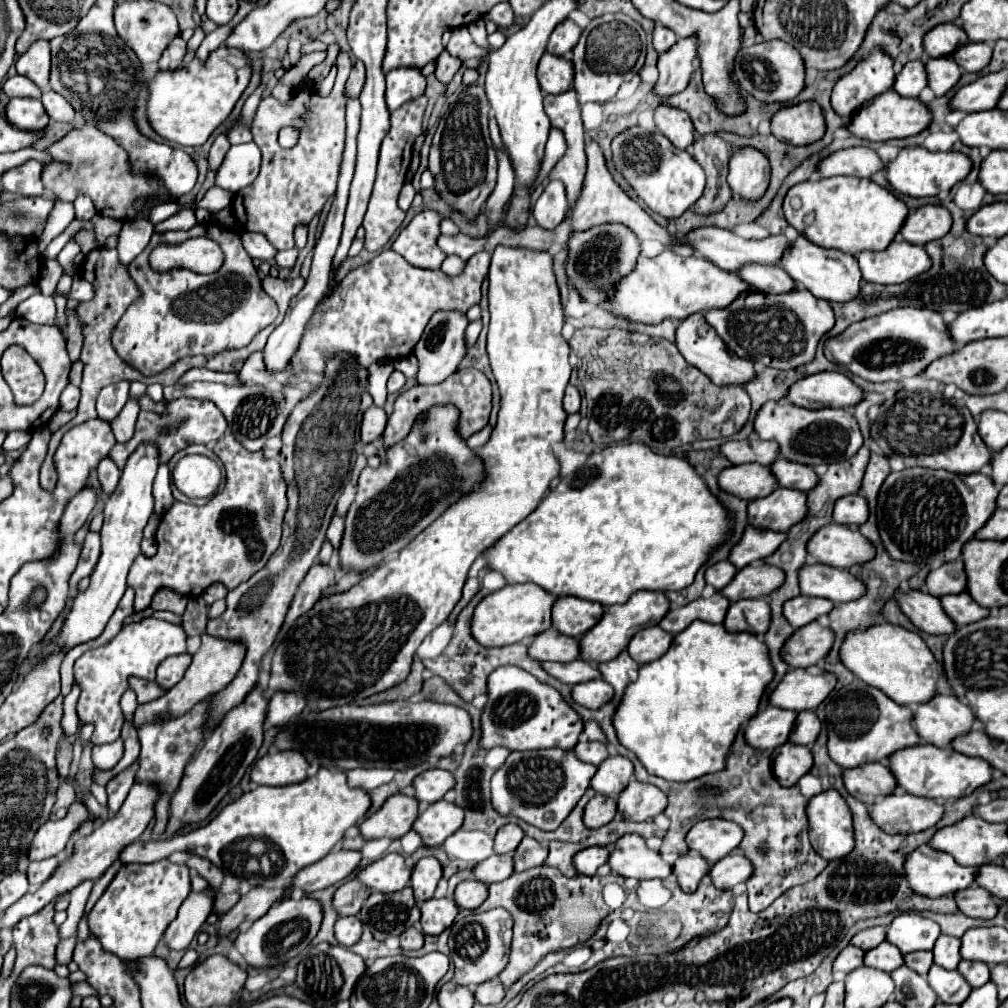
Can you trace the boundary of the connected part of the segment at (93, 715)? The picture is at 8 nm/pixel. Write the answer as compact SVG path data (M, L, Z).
M144 618L124 626L108 644L92 648L80 656L74 664L74 678L80 686L78 716L84 724L94 726L92 744L110 744L120 738L124 716L120 710L120 698L128 690L130 676L154 680L158 664L174 654L186 652L186 632L166 620Z

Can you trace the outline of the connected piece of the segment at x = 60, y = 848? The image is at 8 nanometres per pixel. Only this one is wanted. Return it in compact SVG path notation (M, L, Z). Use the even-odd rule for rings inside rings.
M74 802L62 820L48 820L42 824L30 846L30 860L44 860L62 854L72 834L78 832L86 820L96 820L96 816L90 814L82 802Z

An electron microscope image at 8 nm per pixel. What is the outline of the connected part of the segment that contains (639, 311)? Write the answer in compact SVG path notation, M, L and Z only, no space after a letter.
M664 250L656 258L640 256L634 272L616 286L610 304L614 306L612 312L616 316L644 324L658 324L664 318L684 320L694 312L724 308L750 290L752 286L738 274L726 272L702 256L680 256L672 250Z

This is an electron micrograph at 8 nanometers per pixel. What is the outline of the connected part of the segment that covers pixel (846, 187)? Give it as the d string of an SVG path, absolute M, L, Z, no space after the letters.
M820 178L792 186L784 198L784 218L798 234L822 248L836 248L858 256L864 250L886 250L908 218L906 204L890 190L862 178Z

